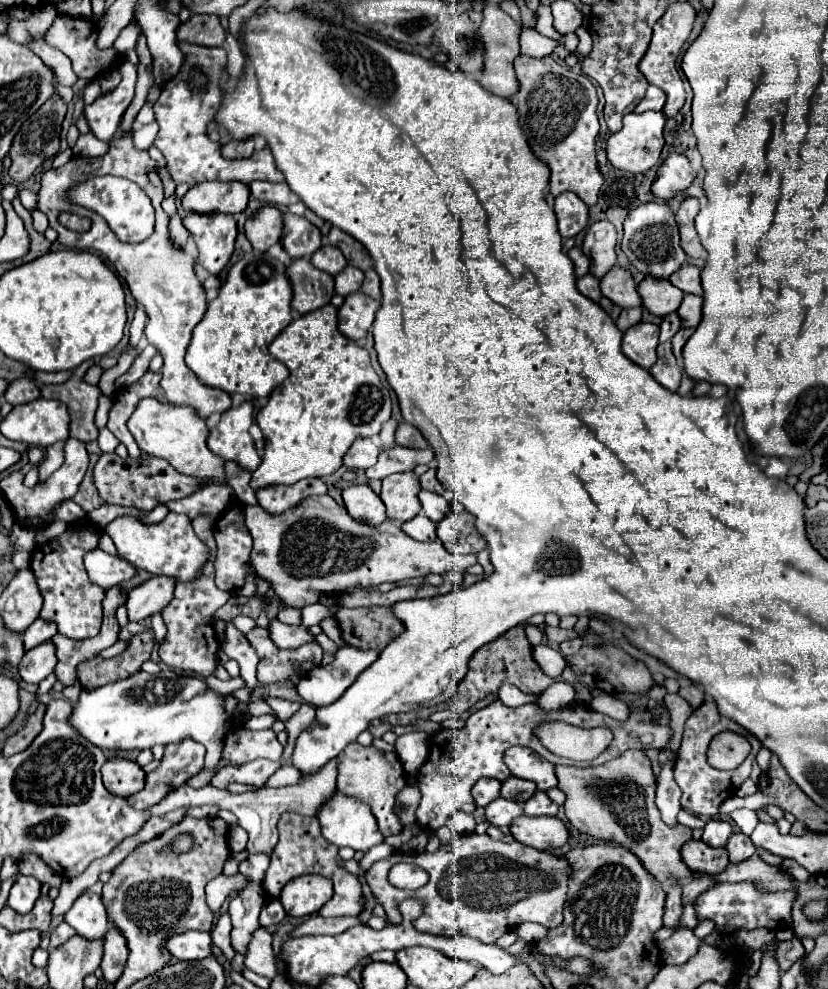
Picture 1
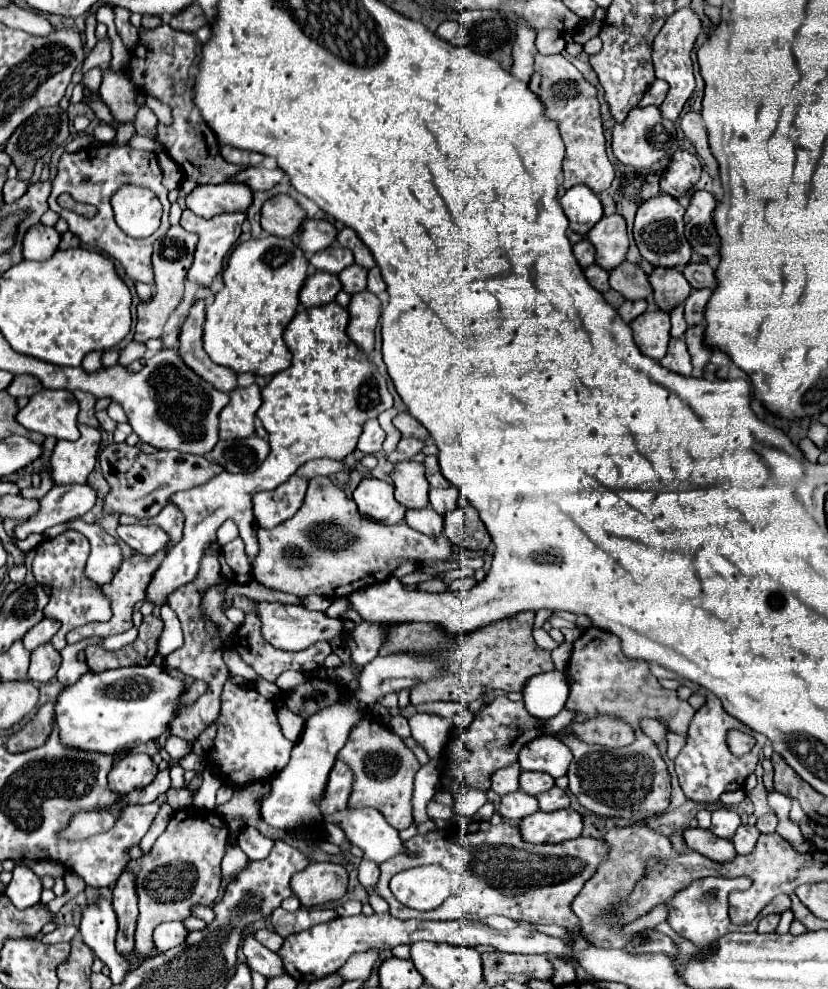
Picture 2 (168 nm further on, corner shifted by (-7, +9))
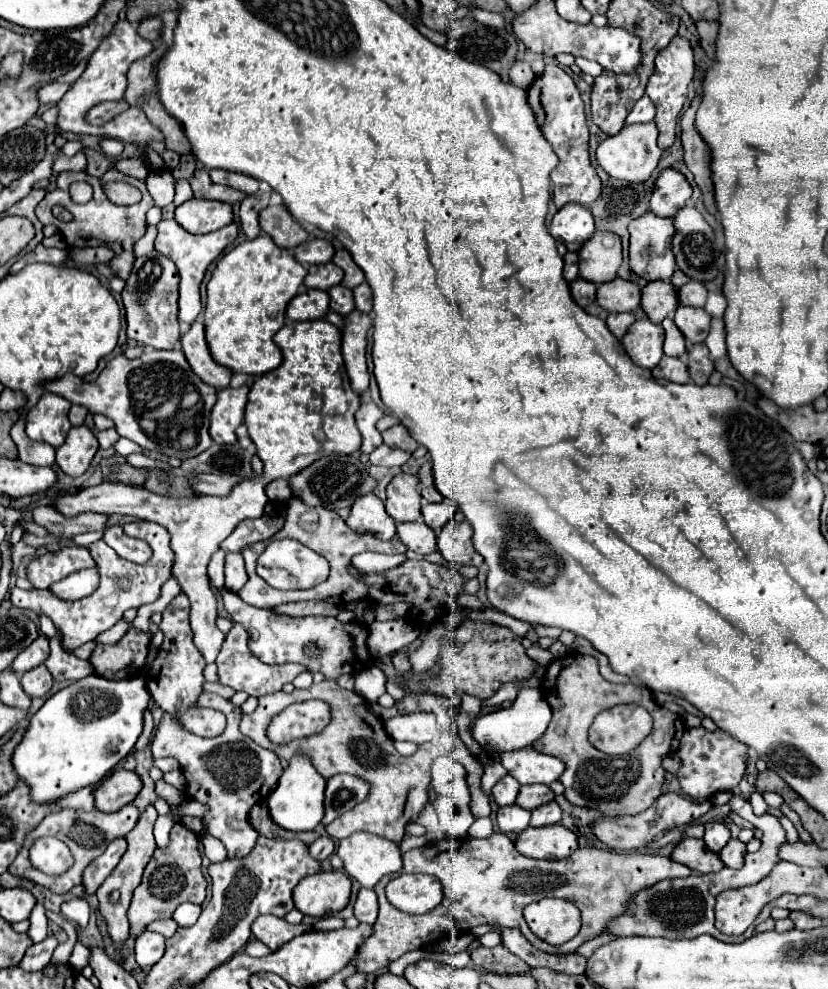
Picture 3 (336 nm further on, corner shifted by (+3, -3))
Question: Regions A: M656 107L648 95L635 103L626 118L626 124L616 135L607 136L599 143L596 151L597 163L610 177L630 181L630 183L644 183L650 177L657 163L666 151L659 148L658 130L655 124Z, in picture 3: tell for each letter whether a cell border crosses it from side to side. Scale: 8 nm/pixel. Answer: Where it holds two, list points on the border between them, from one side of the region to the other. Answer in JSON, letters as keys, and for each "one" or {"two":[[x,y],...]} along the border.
{"A":{"two":[[654,120],[640,122],[626,124]]}}

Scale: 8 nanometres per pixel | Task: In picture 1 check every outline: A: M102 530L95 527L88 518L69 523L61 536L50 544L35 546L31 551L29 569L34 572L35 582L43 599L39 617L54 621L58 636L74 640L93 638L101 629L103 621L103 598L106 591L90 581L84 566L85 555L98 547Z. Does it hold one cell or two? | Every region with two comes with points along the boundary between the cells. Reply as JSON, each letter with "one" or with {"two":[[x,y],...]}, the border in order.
{"A":"one"}

